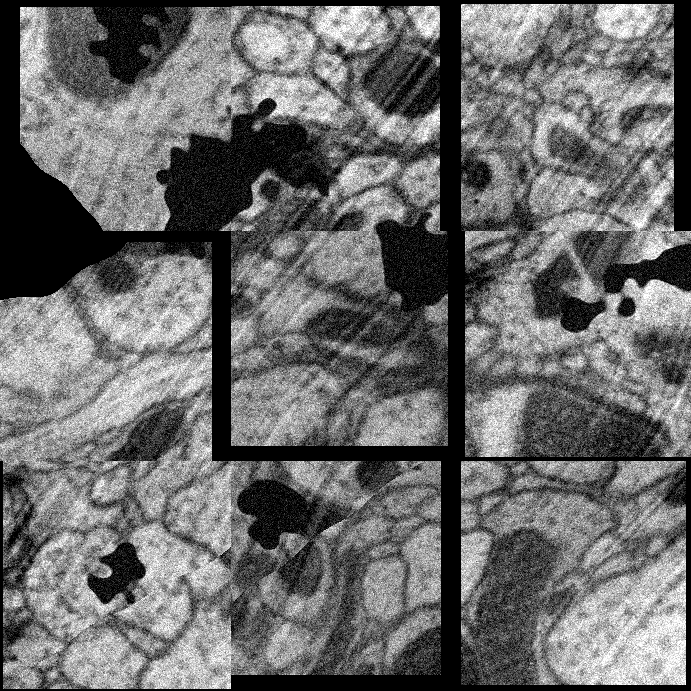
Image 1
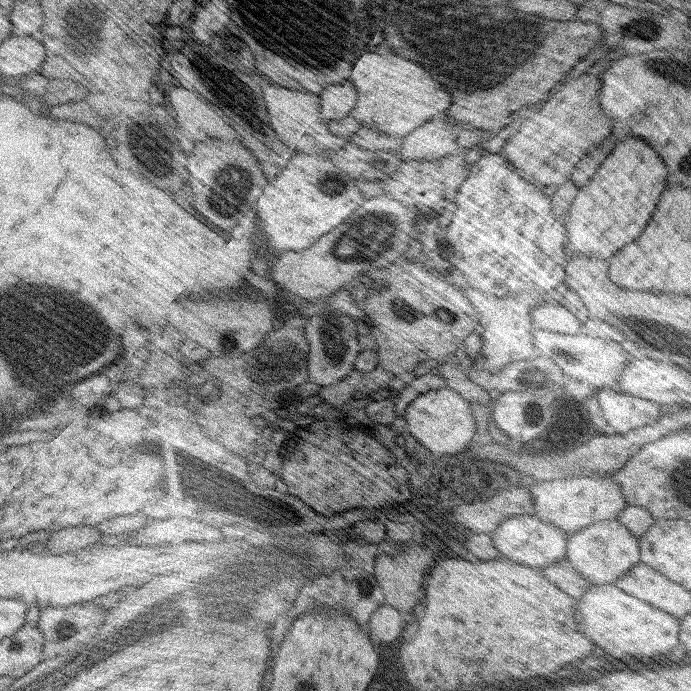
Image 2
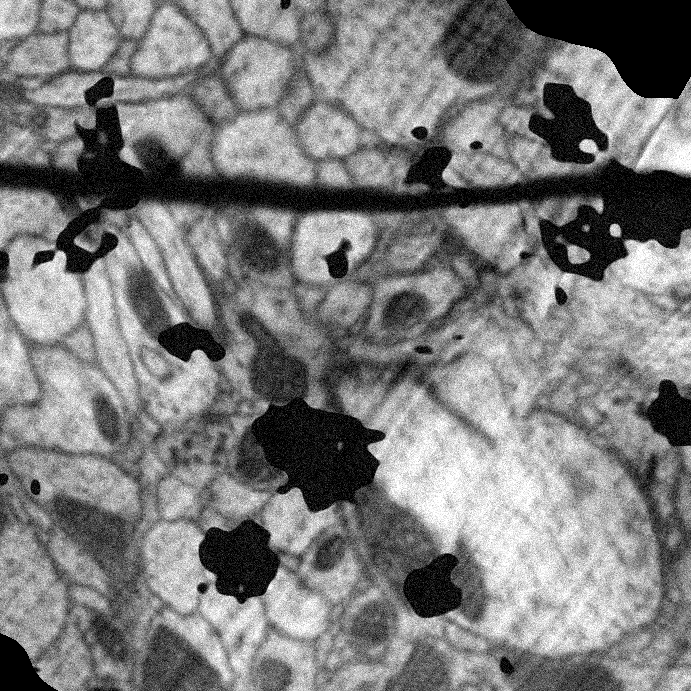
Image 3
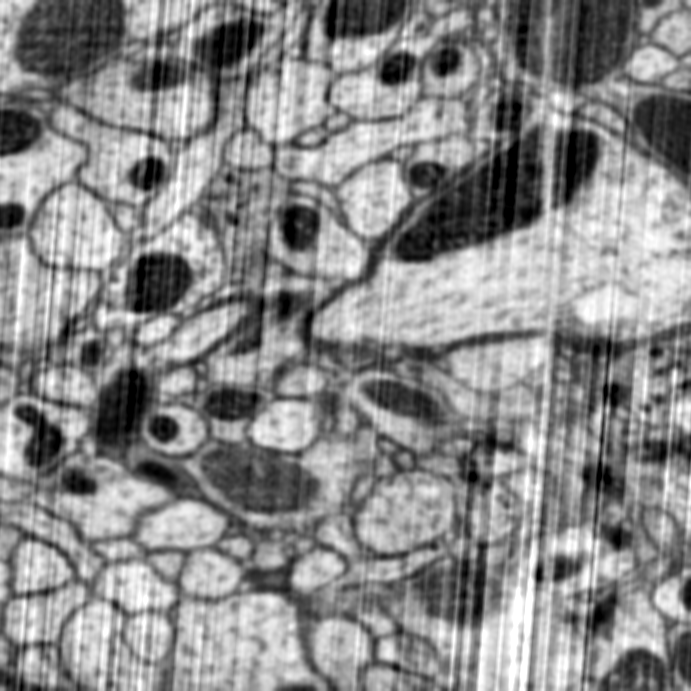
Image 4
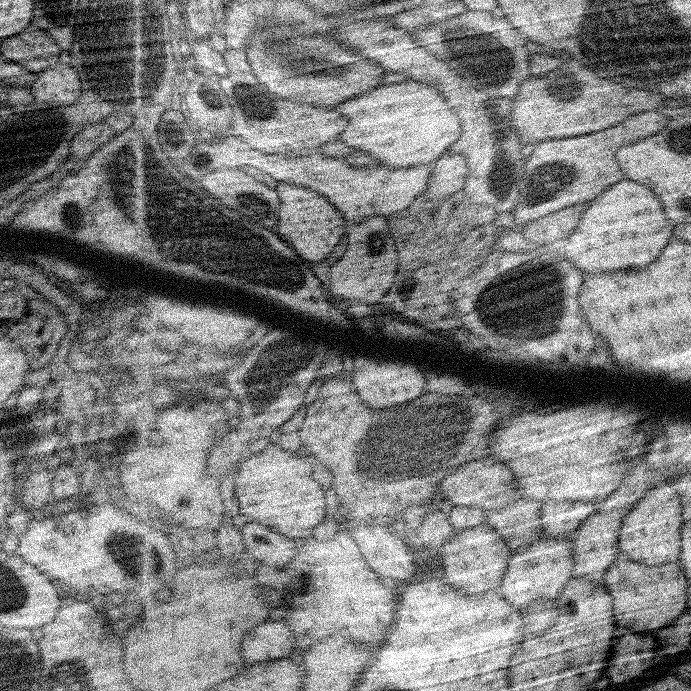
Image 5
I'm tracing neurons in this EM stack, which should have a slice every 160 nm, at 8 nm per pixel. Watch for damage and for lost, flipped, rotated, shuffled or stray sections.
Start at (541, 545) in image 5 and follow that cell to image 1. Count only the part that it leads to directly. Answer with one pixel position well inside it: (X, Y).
(277, 41)

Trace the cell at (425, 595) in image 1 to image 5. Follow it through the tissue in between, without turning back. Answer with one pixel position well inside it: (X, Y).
(400, 120)

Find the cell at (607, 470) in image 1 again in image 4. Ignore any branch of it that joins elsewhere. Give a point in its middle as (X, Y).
(120, 166)

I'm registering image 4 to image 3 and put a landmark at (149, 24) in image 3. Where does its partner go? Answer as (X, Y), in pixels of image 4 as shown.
(3, 575)

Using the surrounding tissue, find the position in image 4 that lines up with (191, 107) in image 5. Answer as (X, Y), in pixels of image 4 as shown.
(473, 78)

